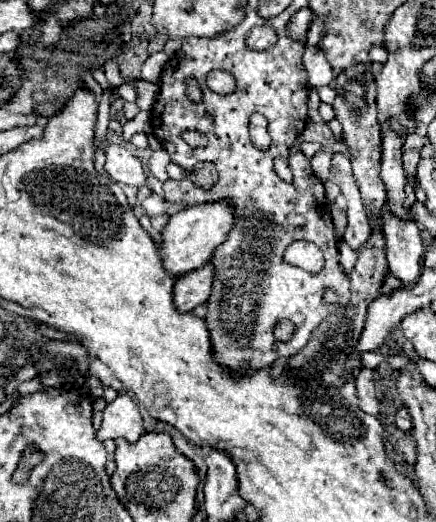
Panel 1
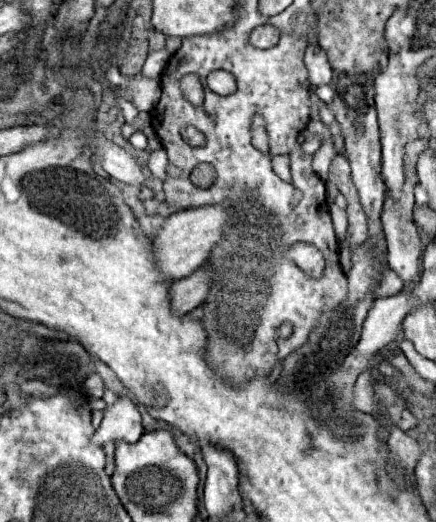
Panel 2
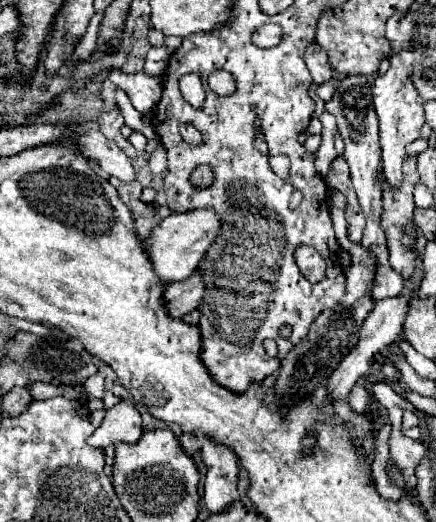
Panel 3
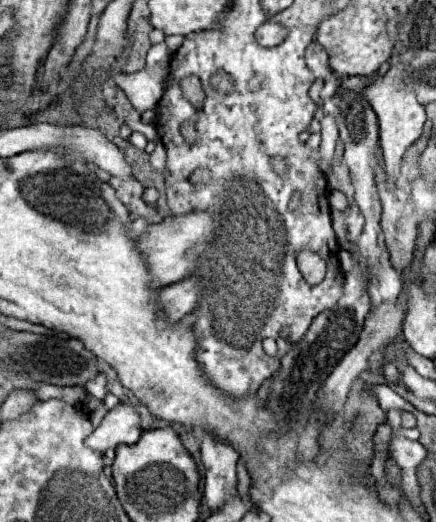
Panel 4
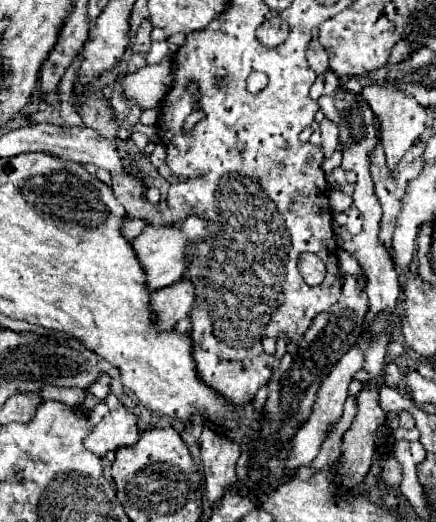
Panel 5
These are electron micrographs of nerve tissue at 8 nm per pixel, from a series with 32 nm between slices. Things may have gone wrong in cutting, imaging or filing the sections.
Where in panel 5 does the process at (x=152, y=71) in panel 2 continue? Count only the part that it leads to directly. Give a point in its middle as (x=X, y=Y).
(x=159, y=50)

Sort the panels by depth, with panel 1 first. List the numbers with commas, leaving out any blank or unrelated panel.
1, 2, 3, 4, 5

